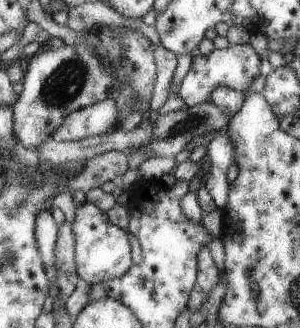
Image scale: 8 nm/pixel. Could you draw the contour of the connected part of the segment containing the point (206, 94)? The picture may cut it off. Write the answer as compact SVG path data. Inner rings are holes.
M231 44L227 48L213 50L207 56L193 56L191 65L183 77L178 96L184 101L186 107L210 101L210 93L216 87L228 87L241 94L247 92L251 80L259 74L259 56L250 44Z

